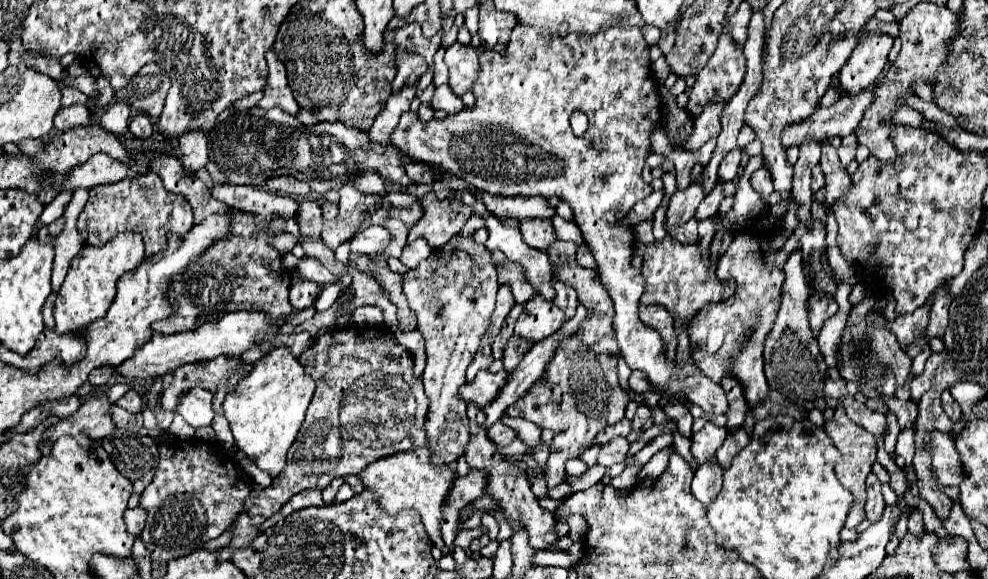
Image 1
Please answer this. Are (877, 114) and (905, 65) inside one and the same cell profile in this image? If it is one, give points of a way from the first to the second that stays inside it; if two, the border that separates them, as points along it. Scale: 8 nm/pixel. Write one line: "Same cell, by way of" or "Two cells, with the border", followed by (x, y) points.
Same cell, by way of (874, 113), (901, 89), (911, 70)

